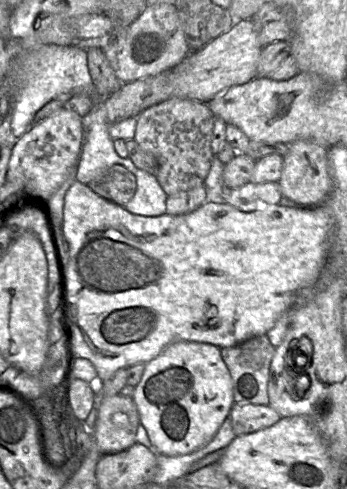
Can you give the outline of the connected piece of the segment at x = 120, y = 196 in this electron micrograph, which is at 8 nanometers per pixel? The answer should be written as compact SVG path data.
M113 165L104 170L88 184L100 197L124 206L136 192L136 177L121 165Z

